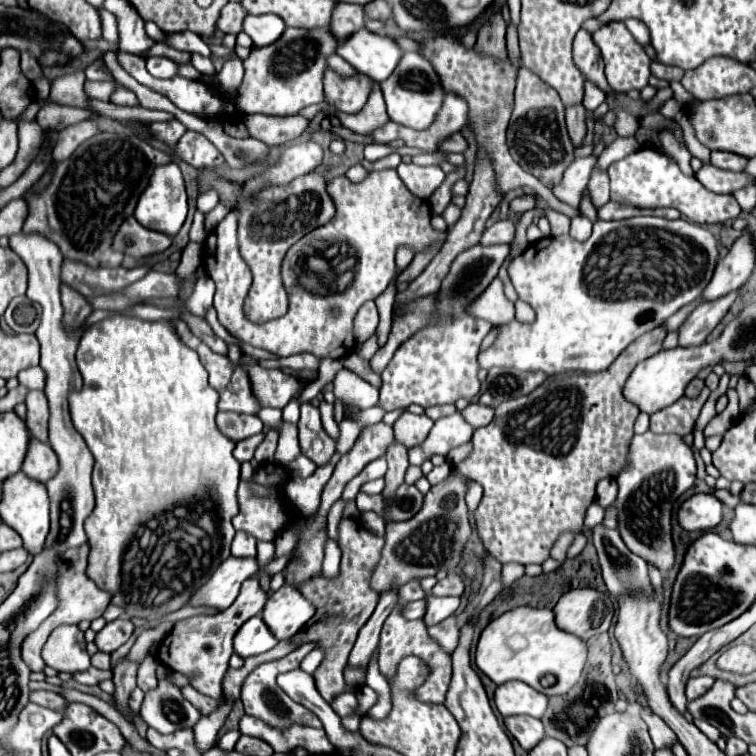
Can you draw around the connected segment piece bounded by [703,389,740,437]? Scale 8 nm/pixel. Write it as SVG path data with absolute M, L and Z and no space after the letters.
M730 389L730 391L728 391L728 399L730 399L728 407L726 407L722 413L718 413L716 417L712 417L712 419L710 419L710 423L708 423L704 428L703 432L705 437L716 435L716 433L726 433L726 431L732 427L732 423L740 417L740 409L738 409L738 395L736 395L736 391L734 391L734 389Z

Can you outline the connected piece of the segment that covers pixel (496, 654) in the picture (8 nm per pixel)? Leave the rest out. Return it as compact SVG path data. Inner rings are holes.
M516 607L512 611L506 611L498 619L490 621L490 625L482 631L476 647L476 665L482 673L486 673L496 685L502 685L506 681L518 679L534 687L536 691L546 691L548 697L552 695L564 695L570 691L586 665L588 649L586 643L562 629L554 623L554 613L550 609L530 609L530 607ZM552 673L556 675L556 685L544 689L540 685L540 679Z

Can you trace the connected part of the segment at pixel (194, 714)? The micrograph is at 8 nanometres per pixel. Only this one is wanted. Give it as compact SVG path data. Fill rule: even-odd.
M162 679L158 683L158 689L150 691L150 695L144 697L140 715L148 727L156 729L158 733L190 729L202 717L202 713L190 701L186 701L180 689L168 679Z

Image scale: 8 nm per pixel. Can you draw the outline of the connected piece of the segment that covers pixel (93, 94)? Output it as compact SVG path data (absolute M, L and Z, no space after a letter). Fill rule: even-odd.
M86 81L84 83L84 93L90 99L104 99L104 101L108 101L112 91L114 91L112 83L98 83L98 81Z

